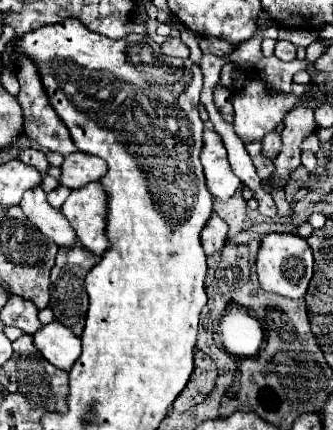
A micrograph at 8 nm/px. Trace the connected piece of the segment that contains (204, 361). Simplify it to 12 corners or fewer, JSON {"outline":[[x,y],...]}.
{"outline":[[195,353],[191,379],[173,409],[187,411],[201,403],[217,379],[215,363]]}

